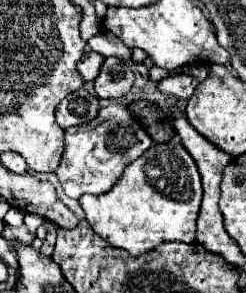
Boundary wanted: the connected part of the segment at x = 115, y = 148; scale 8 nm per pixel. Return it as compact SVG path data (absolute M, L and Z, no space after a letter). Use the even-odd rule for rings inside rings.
M126 102L116 104L116 118L104 120L98 126L74 126L64 130L66 148L56 170L56 176L64 188L64 194L78 200L84 194L104 194L108 192L122 176L124 168L140 158L150 146L152 138L140 126Z

